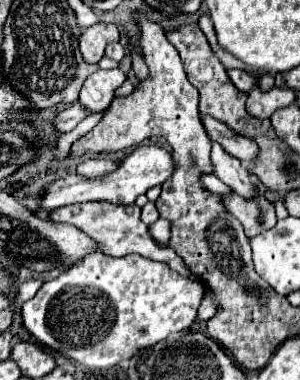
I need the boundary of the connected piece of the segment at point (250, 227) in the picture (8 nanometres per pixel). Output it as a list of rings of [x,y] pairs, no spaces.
[[[259,186],[255,188],[255,198],[243,198],[235,192],[229,192],[221,196],[221,202],[223,202],[223,208],[243,224],[247,238],[253,238],[265,232],[267,228],[273,228],[277,222],[275,208],[265,198]]]

